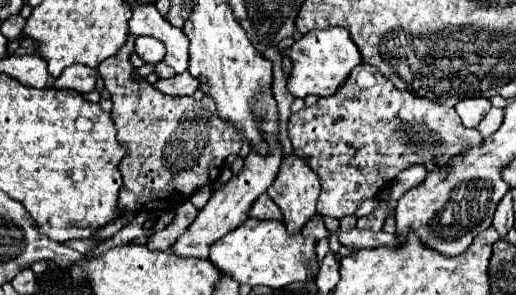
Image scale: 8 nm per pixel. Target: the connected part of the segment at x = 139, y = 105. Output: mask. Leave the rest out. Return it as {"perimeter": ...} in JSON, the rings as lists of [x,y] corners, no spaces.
{"perimeter":[[[129,35],[125,47],[97,67],[105,81],[105,89],[111,93],[111,119],[117,129],[117,141],[127,149],[119,165],[123,175],[119,219],[141,209],[167,211],[177,207],[177,203],[211,183],[209,173],[215,173],[217,181],[219,167],[223,167],[229,155],[237,155],[243,145],[237,131],[219,119],[213,99],[205,93],[195,91],[187,97],[169,97],[157,93],[145,79],[135,79],[133,65],[129,63],[133,43],[135,37]]]}

